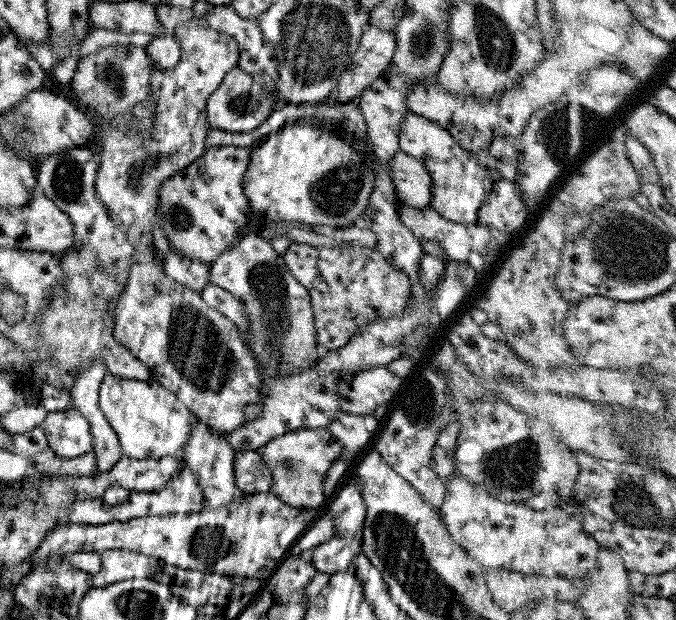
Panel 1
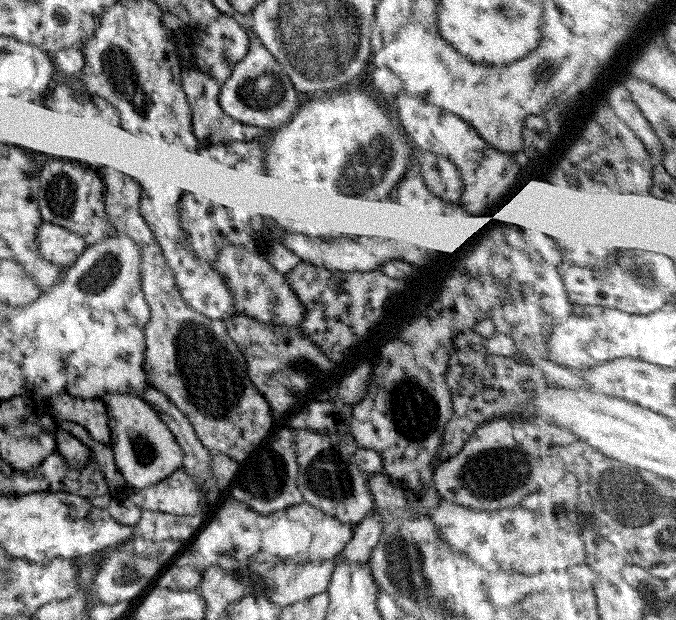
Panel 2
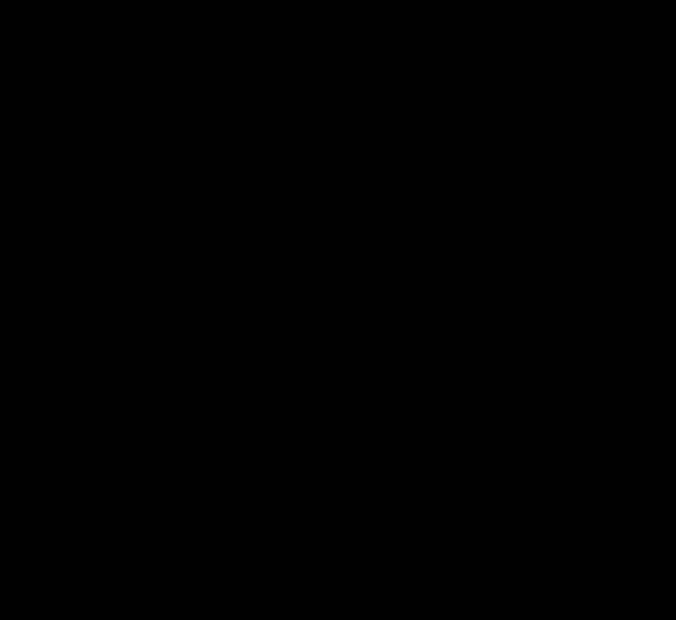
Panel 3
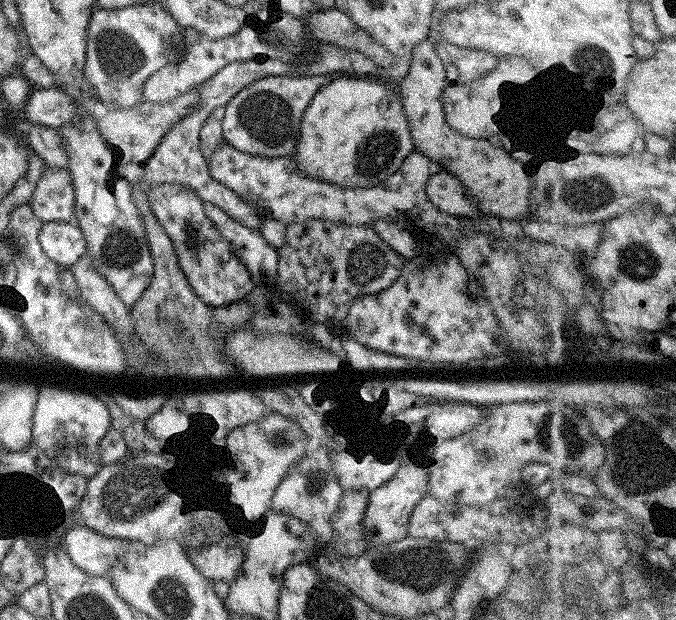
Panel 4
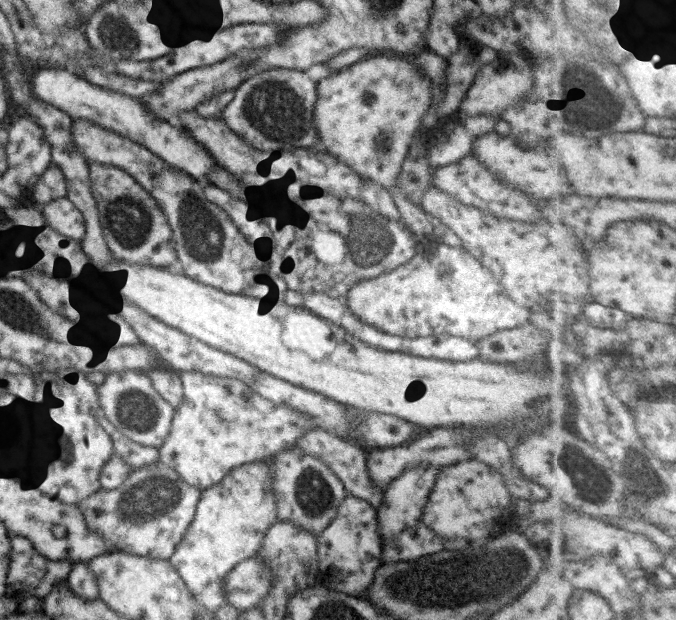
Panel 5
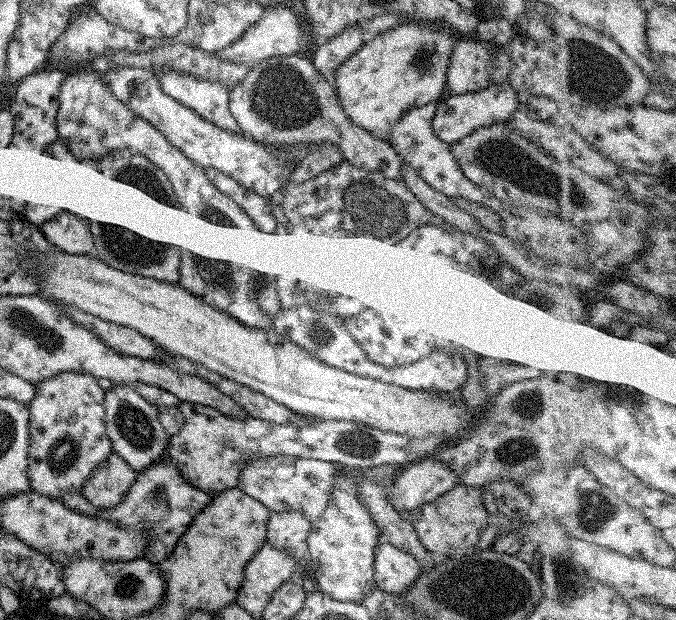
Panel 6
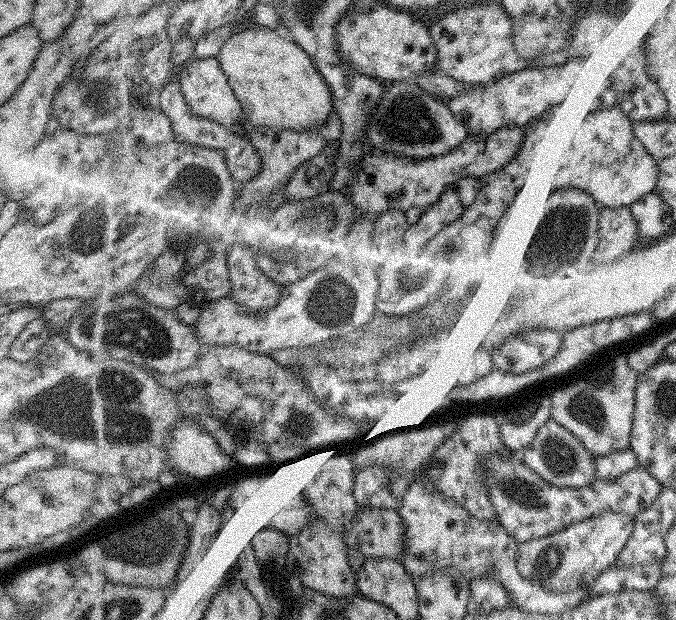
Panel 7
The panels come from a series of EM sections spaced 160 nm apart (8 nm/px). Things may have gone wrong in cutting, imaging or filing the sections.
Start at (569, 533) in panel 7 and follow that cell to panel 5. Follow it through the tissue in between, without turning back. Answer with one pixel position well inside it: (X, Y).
(145, 589)

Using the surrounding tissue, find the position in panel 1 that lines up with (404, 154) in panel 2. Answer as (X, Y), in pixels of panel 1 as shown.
(386, 158)

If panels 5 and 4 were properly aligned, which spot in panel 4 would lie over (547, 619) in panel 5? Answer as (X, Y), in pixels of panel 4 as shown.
(547, 602)

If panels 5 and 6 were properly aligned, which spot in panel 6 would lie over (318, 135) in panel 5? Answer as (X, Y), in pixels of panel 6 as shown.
(324, 117)

